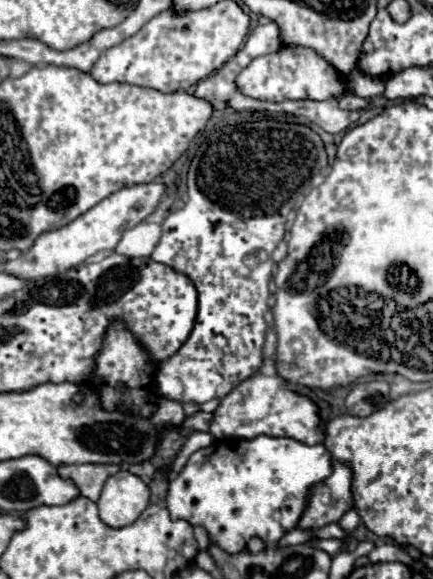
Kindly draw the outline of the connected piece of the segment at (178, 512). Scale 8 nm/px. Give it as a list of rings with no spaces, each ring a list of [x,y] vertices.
[[[255,437],[255,439],[223,439],[215,441],[213,445],[195,451],[185,469],[169,483],[169,493],[165,499],[165,505],[173,519],[185,519],[191,525],[203,525],[209,533],[211,541],[217,541],[217,545],[225,545],[229,553],[237,553],[241,545],[245,545],[253,535],[261,537],[263,541],[279,541],[285,533],[293,531],[307,509],[309,493],[315,485],[325,481],[331,475],[331,453],[325,449],[325,445],[307,445],[289,437],[277,439],[277,437]]]

